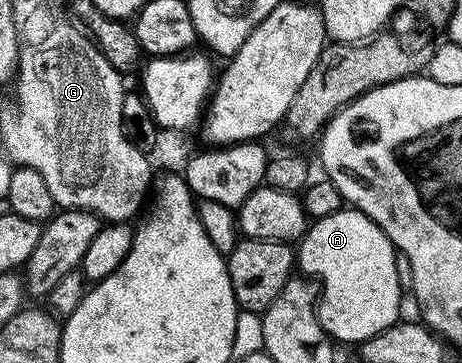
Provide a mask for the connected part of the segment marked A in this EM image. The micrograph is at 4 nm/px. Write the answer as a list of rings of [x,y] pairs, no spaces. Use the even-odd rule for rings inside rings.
[[[342,209],[331,217],[312,220],[308,231],[299,240],[295,259],[300,270],[301,267],[305,270],[302,272],[306,276],[316,277],[319,280],[317,316],[329,338],[338,344],[363,344],[398,322],[400,315],[397,314],[401,311],[401,275],[397,272],[399,255],[393,242],[382,233],[381,226],[371,221],[363,212],[356,209]]]

